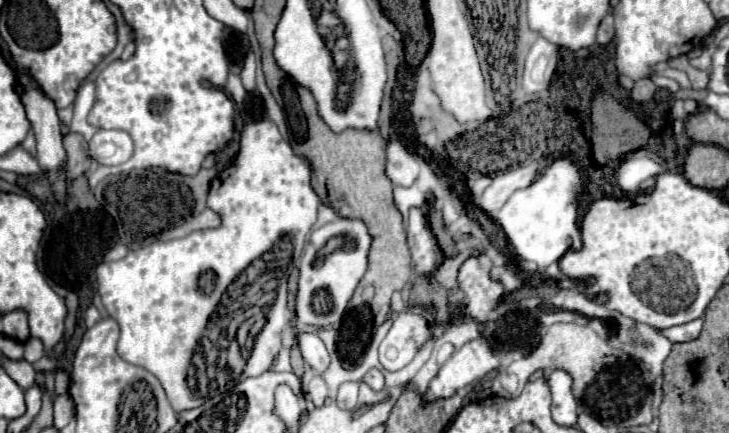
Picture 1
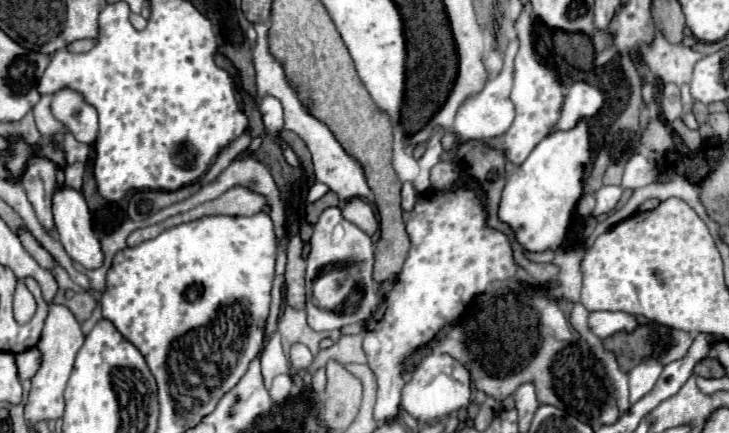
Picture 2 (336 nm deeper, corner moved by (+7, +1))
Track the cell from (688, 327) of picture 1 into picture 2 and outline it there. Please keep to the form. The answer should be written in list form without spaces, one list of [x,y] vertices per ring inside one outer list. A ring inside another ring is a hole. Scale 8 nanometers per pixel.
[[[592,312],[590,328],[600,338],[610,338],[616,332],[632,334],[638,328],[638,320],[626,312]]]

